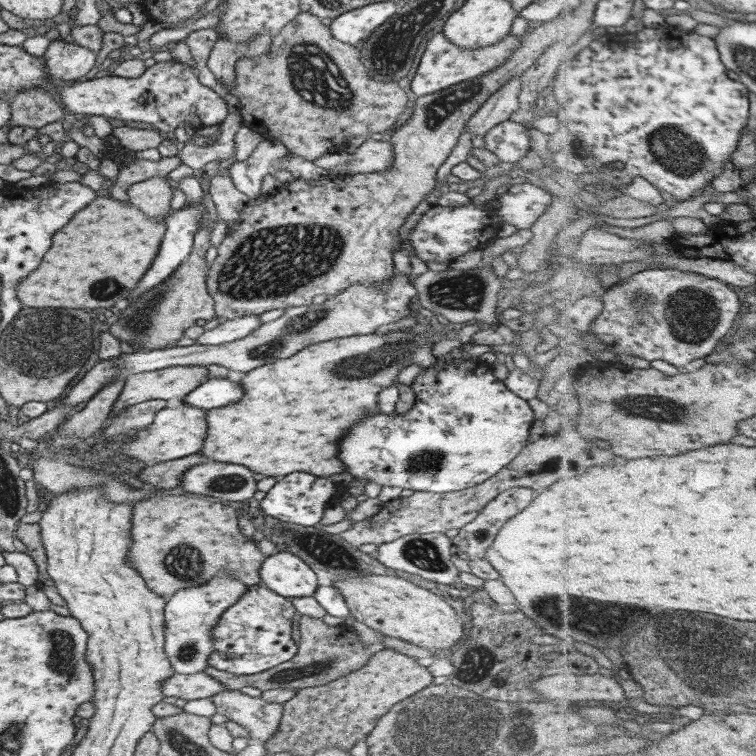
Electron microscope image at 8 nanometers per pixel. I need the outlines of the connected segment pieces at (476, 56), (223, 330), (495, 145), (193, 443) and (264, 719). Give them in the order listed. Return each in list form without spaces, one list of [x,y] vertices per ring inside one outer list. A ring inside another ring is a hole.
[[[442,32],[436,33],[427,42],[424,55],[420,58],[420,66],[416,70],[416,76],[410,85],[410,90],[417,96],[428,96],[440,90],[449,88],[450,86],[456,86],[456,84],[462,84],[466,80],[474,80],[474,78],[480,78],[492,70],[496,70],[498,66],[502,66],[510,56],[512,51],[519,47],[521,43],[521,37],[512,35],[511,33],[505,36],[500,42],[493,44],[492,46],[485,46],[484,48],[475,48],[470,50],[469,48],[460,48],[455,44],[452,44]]]
[[[258,314],[243,316],[234,320],[222,320],[217,328],[204,331],[202,336],[196,339],[196,345],[222,345],[235,342],[252,334],[259,326]]]
[[[506,120],[484,136],[484,146],[501,162],[518,162],[530,150],[527,125]]]
[[[185,402],[179,407],[164,407],[156,413],[152,424],[146,430],[136,431],[134,436],[128,437],[122,446],[122,454],[136,458],[138,462],[144,462],[147,466],[184,458],[198,453],[206,438],[207,422],[206,410],[197,406],[190,406]]]
[[[226,690],[211,696],[218,714],[230,716],[248,730],[251,742],[268,742],[279,729],[282,718],[282,703],[266,702],[260,697],[252,697],[240,690]]]

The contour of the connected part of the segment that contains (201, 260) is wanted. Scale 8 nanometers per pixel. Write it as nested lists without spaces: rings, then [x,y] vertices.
[[[202,225],[194,235],[193,247],[188,258],[164,282],[154,285],[136,302],[126,308],[116,308],[116,316],[110,321],[109,332],[123,345],[135,346],[140,350],[174,347],[184,338],[184,331],[196,320],[217,318],[214,299],[207,291],[206,252],[210,248],[212,225]]]

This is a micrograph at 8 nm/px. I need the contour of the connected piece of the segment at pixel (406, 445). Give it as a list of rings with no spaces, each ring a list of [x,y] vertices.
[[[479,357],[458,361],[454,364],[437,365],[437,363],[438,360],[427,369],[418,369],[418,376],[414,378],[414,382],[411,384],[411,388],[415,392],[415,402],[411,409],[408,409],[402,414],[398,412],[394,414],[380,414],[380,412],[376,412],[374,416],[370,414],[370,416],[366,416],[364,420],[360,420],[354,428],[350,428],[350,432],[340,440],[338,458],[345,466],[345,470],[352,474],[354,479],[375,482],[382,487],[398,486],[398,488],[402,488],[403,490],[435,493],[454,492],[476,486],[488,480],[488,478],[494,476],[497,472],[500,472],[500,470],[508,466],[508,464],[518,456],[518,453],[533,439],[535,430],[539,425],[537,414],[532,410],[527,400],[514,394],[503,381],[498,380],[494,373],[492,373],[491,365],[481,361]]]

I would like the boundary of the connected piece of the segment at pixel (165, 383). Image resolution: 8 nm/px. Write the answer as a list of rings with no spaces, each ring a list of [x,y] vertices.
[[[172,366],[152,372],[134,373],[125,379],[109,418],[125,412],[129,406],[147,400],[184,400],[186,395],[208,378],[208,369],[204,366]]]

